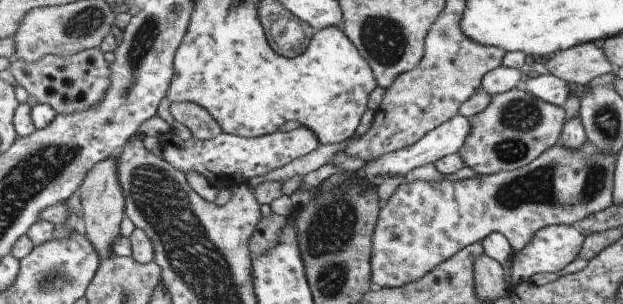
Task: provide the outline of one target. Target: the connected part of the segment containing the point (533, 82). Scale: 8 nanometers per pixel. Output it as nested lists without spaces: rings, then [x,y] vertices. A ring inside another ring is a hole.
[[[551,74],[527,78],[521,83],[521,86],[523,87],[523,90],[527,90],[535,97],[542,99],[544,102],[555,104],[560,108],[565,106],[565,103],[570,96],[568,83]]]

